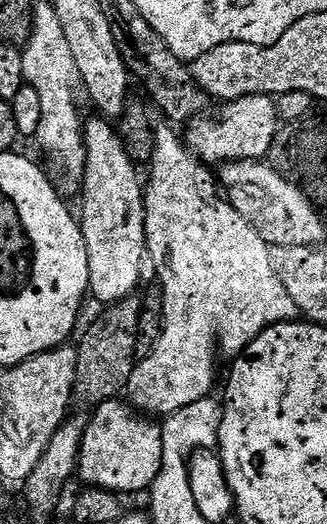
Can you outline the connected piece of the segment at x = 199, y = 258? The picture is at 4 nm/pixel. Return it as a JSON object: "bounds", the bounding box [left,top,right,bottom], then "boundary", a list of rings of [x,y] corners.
{"bounds":[125,127,301,418],"boundary":[[[166,127],[155,129],[155,149],[149,165],[151,181],[146,181],[143,197],[147,211],[147,256],[150,267],[152,264],[159,275],[158,287],[163,297],[163,333],[153,346],[153,352],[136,363],[125,389],[131,407],[151,418],[172,416],[177,410],[193,406],[193,402],[201,402],[212,395],[215,351],[218,348],[228,358],[234,358],[266,328],[274,324],[288,324],[301,316],[297,302],[289,298],[289,290],[285,290],[281,278],[277,278],[277,270],[273,270],[271,245],[221,195],[216,173],[214,176],[211,173],[214,171],[209,170],[208,165],[187,147],[174,127]]]}

